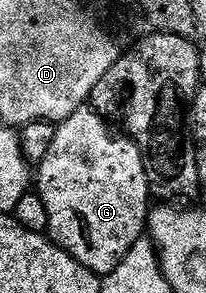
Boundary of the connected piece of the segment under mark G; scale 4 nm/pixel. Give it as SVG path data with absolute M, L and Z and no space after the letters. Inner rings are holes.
M93 106L76 109L72 117L57 124L48 157L36 167L36 193L48 209L49 238L99 277L110 275L128 257L128 249L143 238L152 210L152 192L140 149L129 137L117 139L105 122L109 123Z

